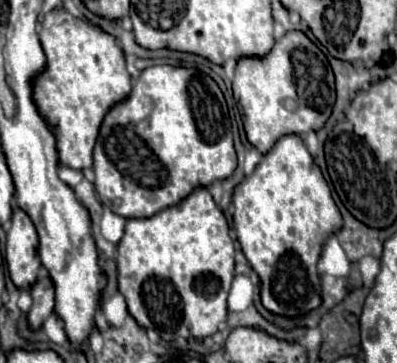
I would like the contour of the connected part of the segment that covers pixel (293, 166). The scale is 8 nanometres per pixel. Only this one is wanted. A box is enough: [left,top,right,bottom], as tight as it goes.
[234,136,342,318]

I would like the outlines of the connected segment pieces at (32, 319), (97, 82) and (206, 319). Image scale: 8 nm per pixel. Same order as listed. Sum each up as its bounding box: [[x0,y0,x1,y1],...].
[[28,270,54,330],[34,8,132,172],[118,188,234,340]]

